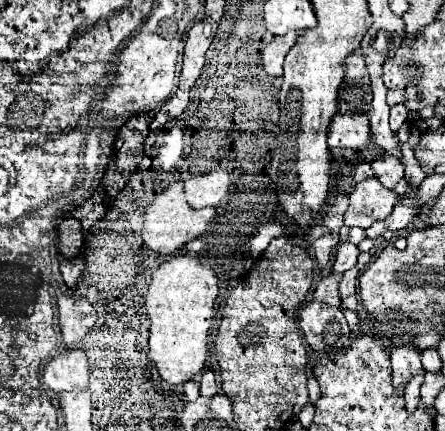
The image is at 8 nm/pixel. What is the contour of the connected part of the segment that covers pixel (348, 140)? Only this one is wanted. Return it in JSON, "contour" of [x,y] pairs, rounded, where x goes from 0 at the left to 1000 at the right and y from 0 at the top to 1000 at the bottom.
{"contour":[[[757,260],[739,288],[739,339],[802,348],[834,329],[834,297],[820,265],[766,265]]]}

